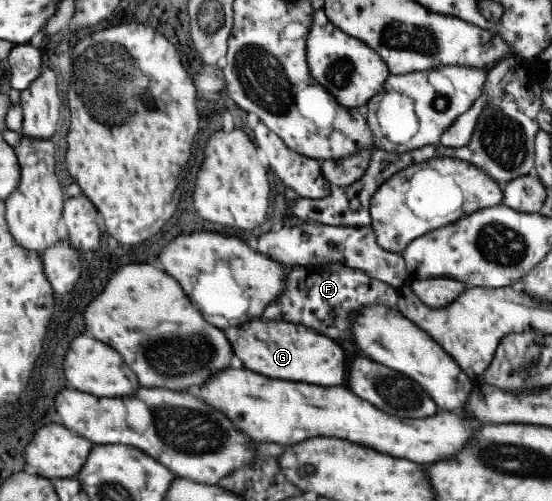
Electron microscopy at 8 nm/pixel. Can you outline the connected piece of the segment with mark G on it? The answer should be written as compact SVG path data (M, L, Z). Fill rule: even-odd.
M254 319L242 323L236 331L232 351L246 369L270 379L302 381L310 385L330 387L330 385L342 385L346 375L346 359L338 345L334 345L328 337L314 333L312 329L292 325L286 321ZM254 349L258 349L258 353L254 353Z

